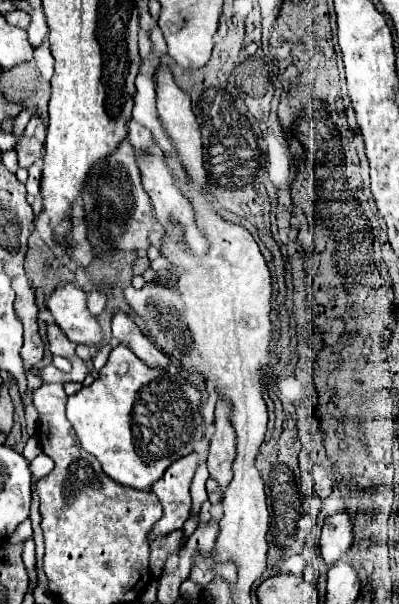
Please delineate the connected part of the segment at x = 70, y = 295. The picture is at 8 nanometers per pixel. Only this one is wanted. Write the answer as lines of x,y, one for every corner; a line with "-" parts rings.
62,284
50,296
48,308
56,324
74,344
96,346
104,342
102,326
88,310
88,294
84,290
76,288
74,284

